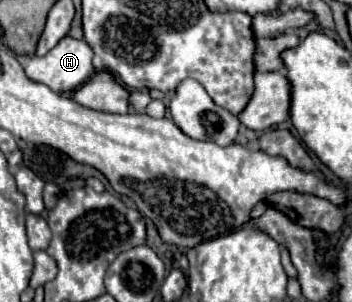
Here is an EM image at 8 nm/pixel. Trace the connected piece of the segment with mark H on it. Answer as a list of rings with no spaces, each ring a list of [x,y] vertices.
[[[63,37],[47,55],[31,57],[25,73],[35,83],[43,83],[57,93],[67,93],[79,89],[95,75],[91,59],[93,51],[85,41]]]

